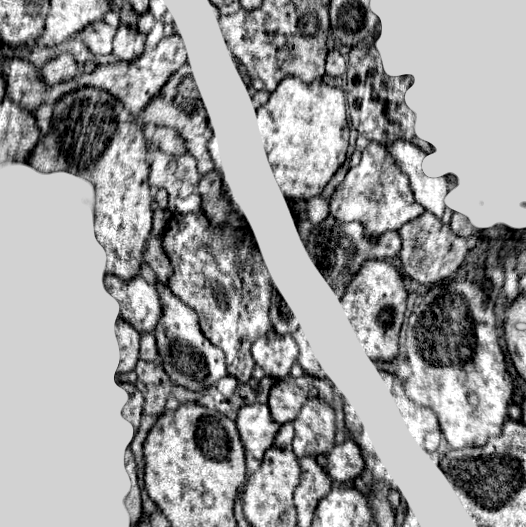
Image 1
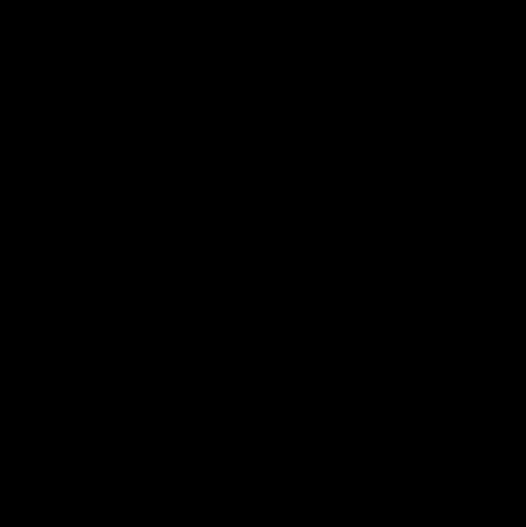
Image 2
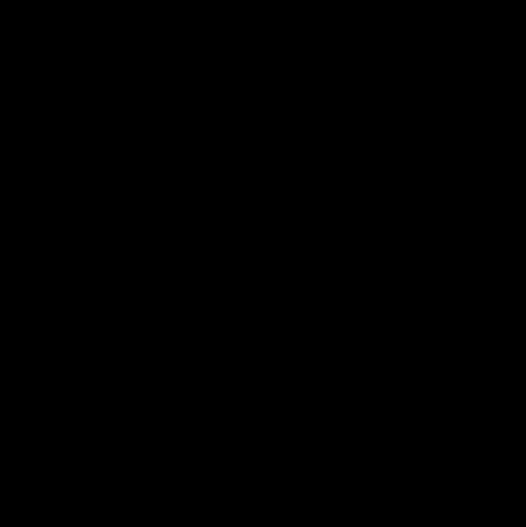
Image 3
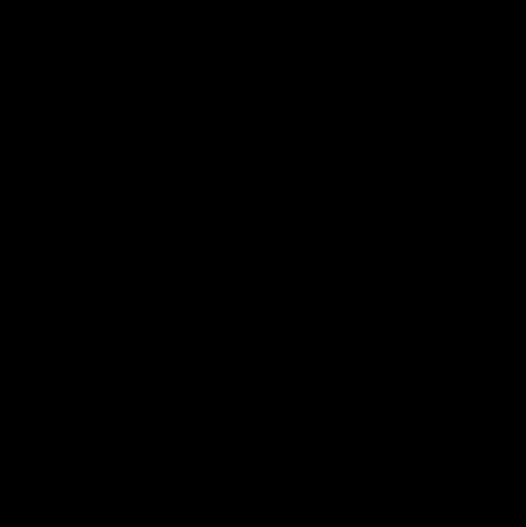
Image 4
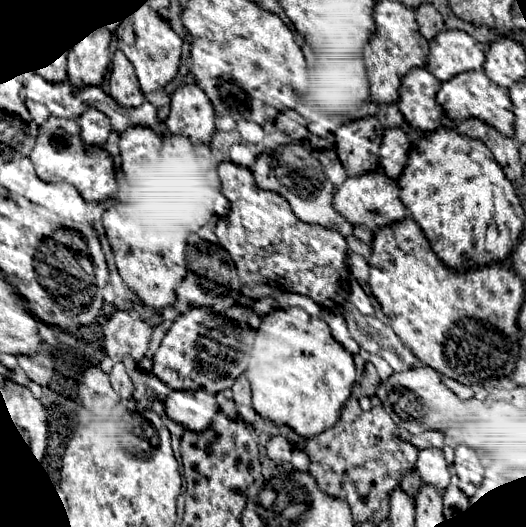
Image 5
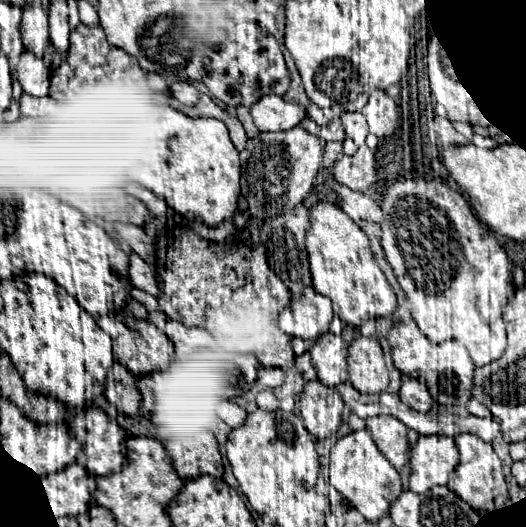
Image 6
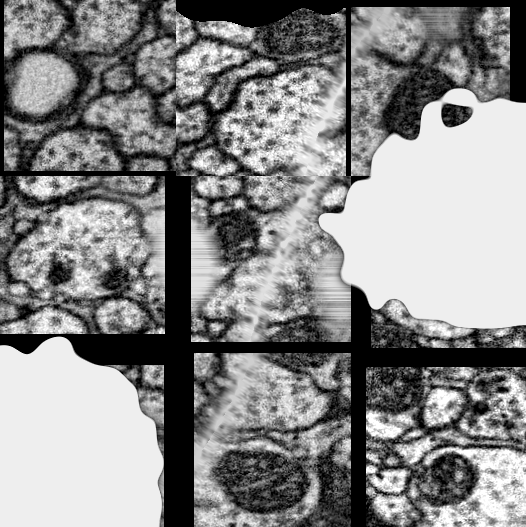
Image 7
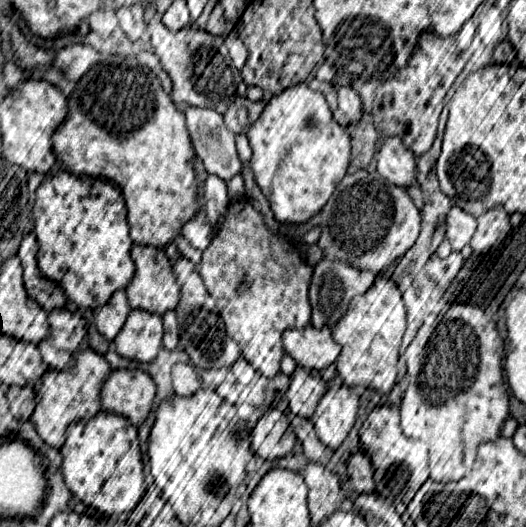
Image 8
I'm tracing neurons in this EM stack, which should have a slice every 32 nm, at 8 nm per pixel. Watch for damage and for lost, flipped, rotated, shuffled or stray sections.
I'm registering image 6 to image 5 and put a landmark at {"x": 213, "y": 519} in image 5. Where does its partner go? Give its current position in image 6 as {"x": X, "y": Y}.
{"x": 239, "y": 15}

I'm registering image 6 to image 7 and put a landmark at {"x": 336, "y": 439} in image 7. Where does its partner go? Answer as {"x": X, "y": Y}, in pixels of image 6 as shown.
{"x": 346, "y": 185}

